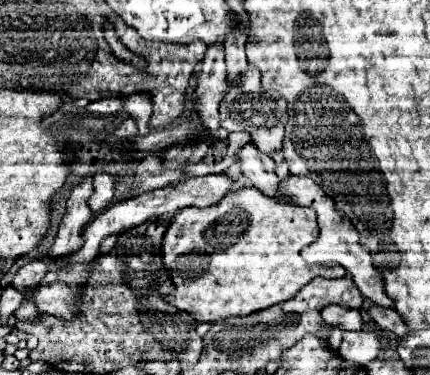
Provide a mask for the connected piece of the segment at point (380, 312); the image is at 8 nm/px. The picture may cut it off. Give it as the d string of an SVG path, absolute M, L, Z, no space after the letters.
M372 306L368 312L370 312L372 320L374 320L382 330L390 330L390 332L394 332L397 337L404 336L404 334L408 332L406 322L402 320L402 316L400 316L396 310L392 310L392 308L382 308L382 306Z

